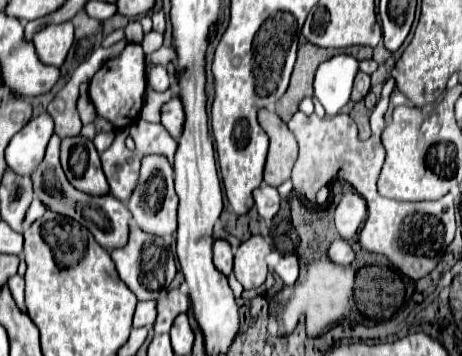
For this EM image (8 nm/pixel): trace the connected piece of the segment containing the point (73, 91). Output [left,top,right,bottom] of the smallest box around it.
[47,78,83,136]

